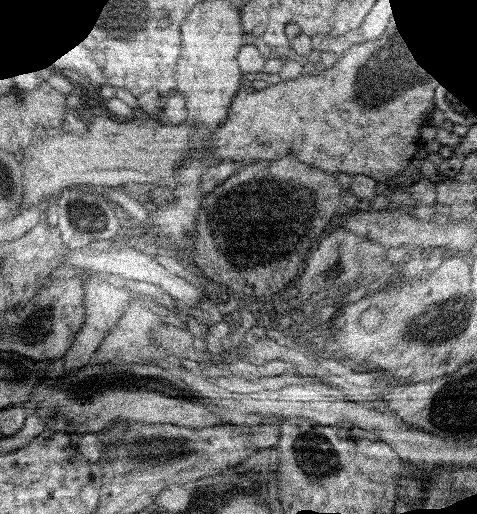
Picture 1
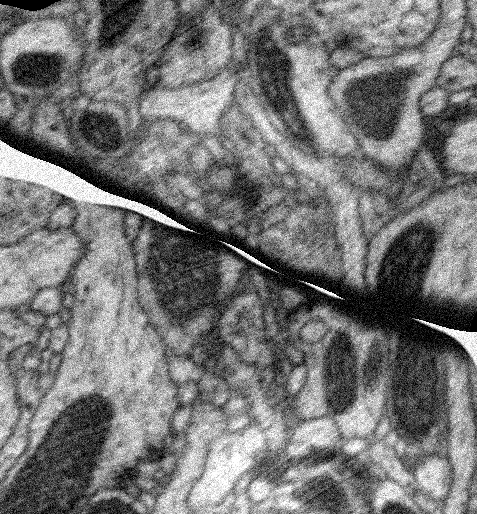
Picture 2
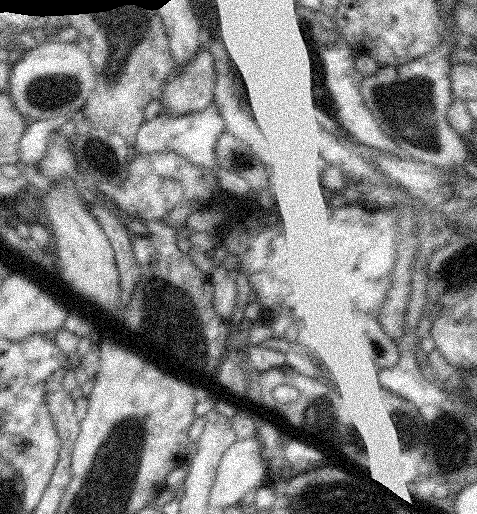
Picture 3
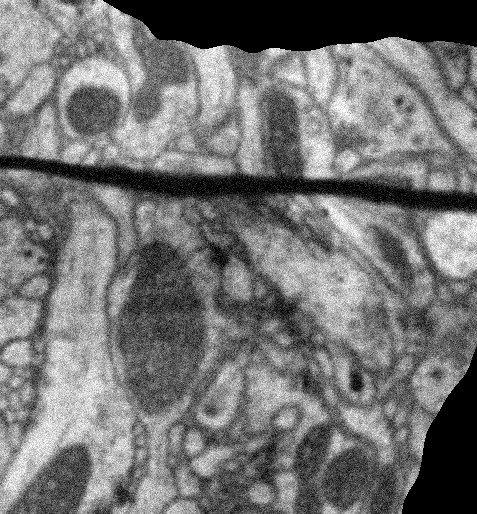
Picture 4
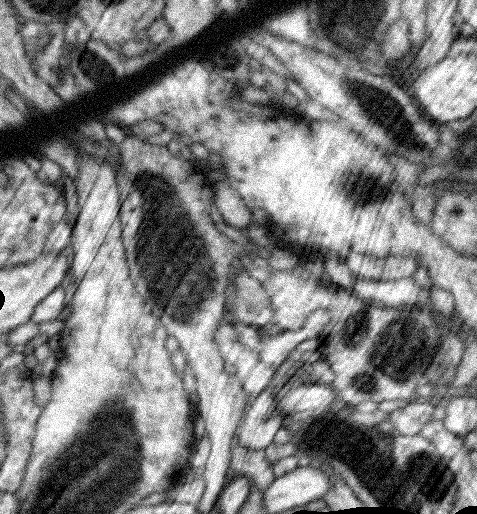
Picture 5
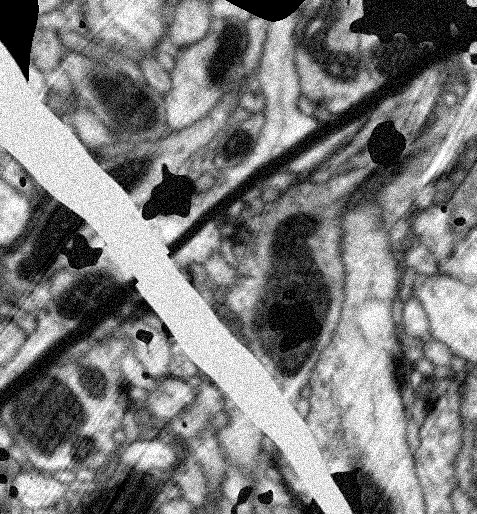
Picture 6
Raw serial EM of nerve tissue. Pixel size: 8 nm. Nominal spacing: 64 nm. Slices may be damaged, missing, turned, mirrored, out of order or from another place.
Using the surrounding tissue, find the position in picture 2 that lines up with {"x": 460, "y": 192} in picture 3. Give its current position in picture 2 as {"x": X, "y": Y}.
{"x": 398, "y": 175}

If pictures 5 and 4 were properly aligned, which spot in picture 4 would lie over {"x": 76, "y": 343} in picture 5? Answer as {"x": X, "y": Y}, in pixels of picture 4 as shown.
{"x": 47, "y": 396}

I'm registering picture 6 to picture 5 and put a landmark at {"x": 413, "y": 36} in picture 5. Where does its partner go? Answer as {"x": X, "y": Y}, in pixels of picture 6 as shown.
{"x": 63, "y": 114}

